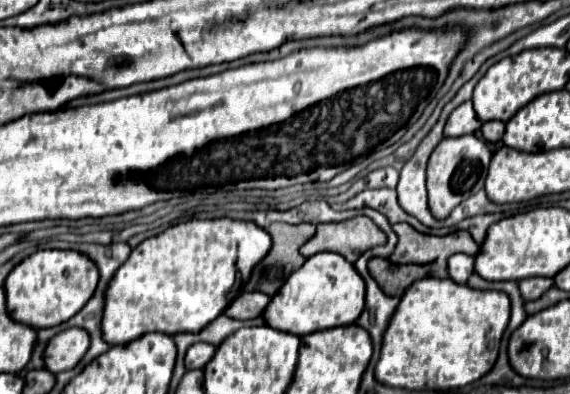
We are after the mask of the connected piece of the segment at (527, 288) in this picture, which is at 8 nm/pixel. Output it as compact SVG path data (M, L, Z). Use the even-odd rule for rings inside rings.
M529 277L519 281L519 291L525 301L539 299L539 295L543 295L549 287L553 287L553 279L547 279L547 277Z

